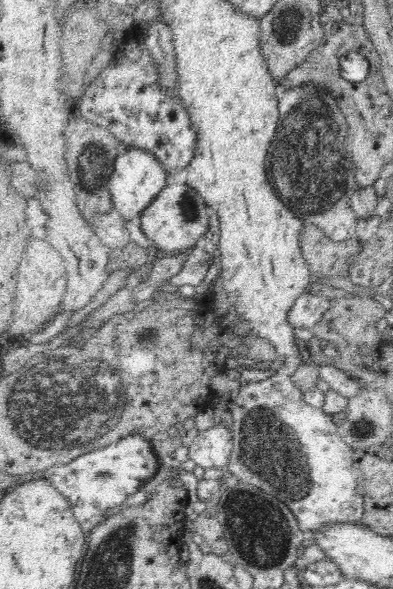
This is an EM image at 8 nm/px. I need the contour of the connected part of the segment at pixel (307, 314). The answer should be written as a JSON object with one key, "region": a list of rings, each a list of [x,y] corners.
{"region":[[[304,292],[294,300],[286,317],[293,326],[315,326],[326,309],[327,300],[322,294]]]}

